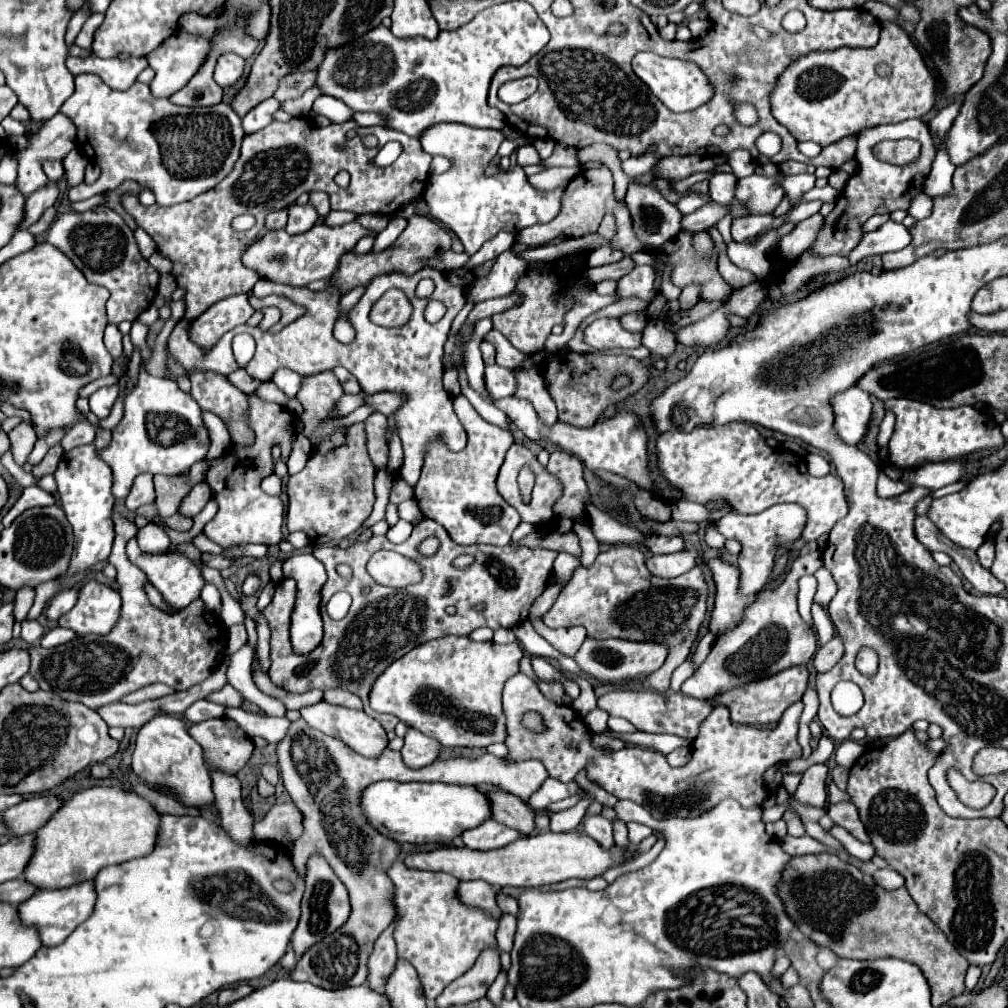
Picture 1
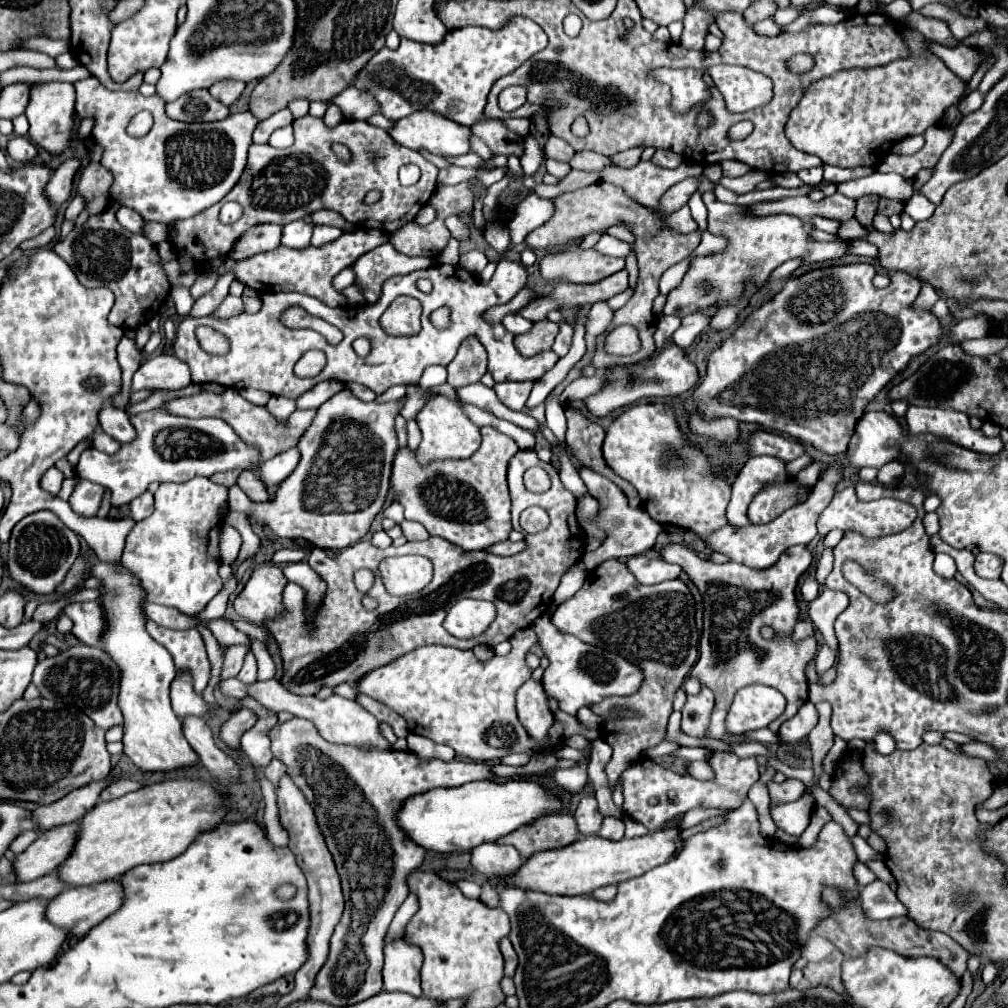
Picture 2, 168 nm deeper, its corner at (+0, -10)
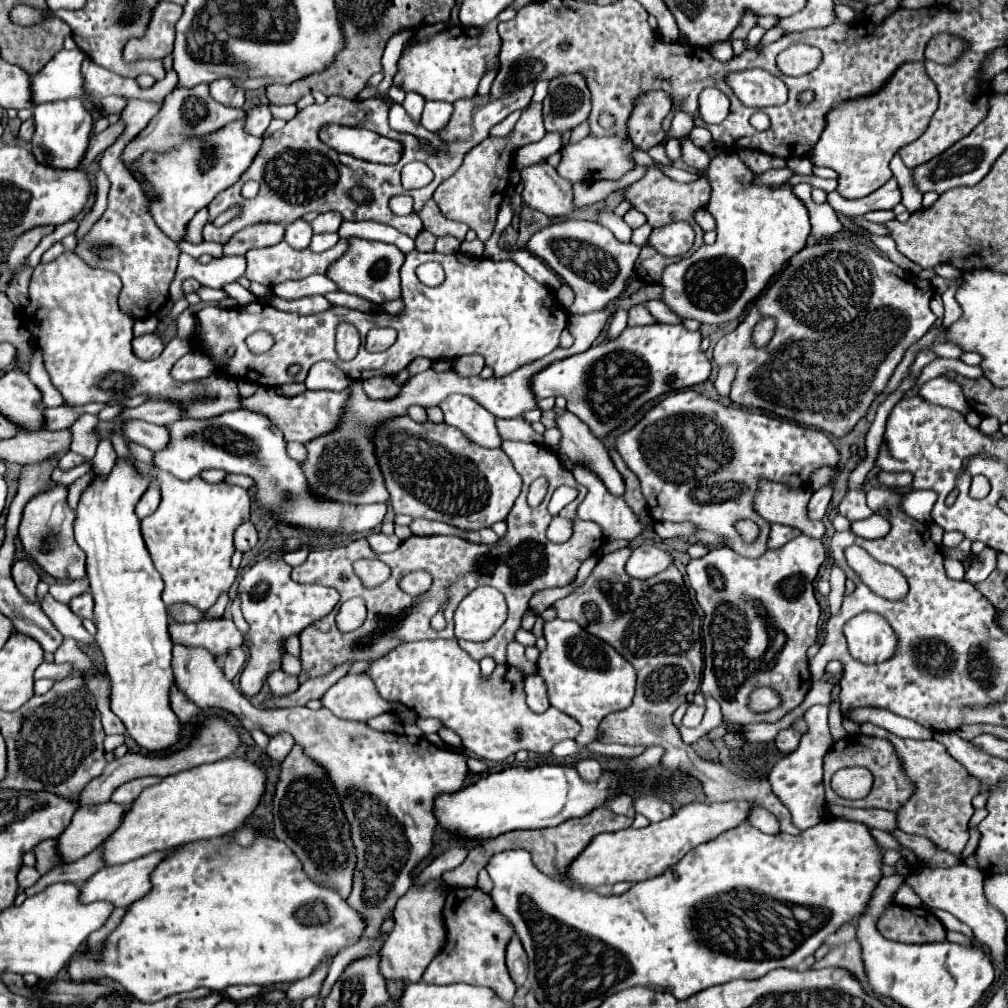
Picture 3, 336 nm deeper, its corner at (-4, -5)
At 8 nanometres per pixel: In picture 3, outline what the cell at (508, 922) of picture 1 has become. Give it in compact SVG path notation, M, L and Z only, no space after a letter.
M513 936L507 946L507 968L515 984L523 986L527 982L527 954L517 936Z

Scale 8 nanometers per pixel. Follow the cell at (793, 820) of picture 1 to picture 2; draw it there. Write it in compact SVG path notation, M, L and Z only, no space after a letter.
M803 793L797 801L773 805L771 817L777 823L777 827L781 827L783 831L791 835L801 835L809 825L813 805L815 805L815 797L811 793Z

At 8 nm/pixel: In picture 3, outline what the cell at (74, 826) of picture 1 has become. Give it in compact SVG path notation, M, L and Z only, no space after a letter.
M225 758L167 776L159 784L143 790L125 810L117 830L99 846L103 862L105 866L115 866L151 852L177 848L191 840L217 838L233 832L251 816L263 790L265 772L243 758Z

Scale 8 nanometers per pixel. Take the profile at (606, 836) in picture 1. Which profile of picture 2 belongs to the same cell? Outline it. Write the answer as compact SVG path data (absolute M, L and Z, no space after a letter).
M583 795L573 815L577 819L581 837L595 835L599 831L599 827L601 827L601 821L603 821L603 815L597 809L597 799L593 795Z

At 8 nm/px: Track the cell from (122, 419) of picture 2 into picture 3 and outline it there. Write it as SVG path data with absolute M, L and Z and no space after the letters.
M143 420L123 422L123 436L153 452L163 450L163 446L167 446L167 428L157 424L147 424Z

